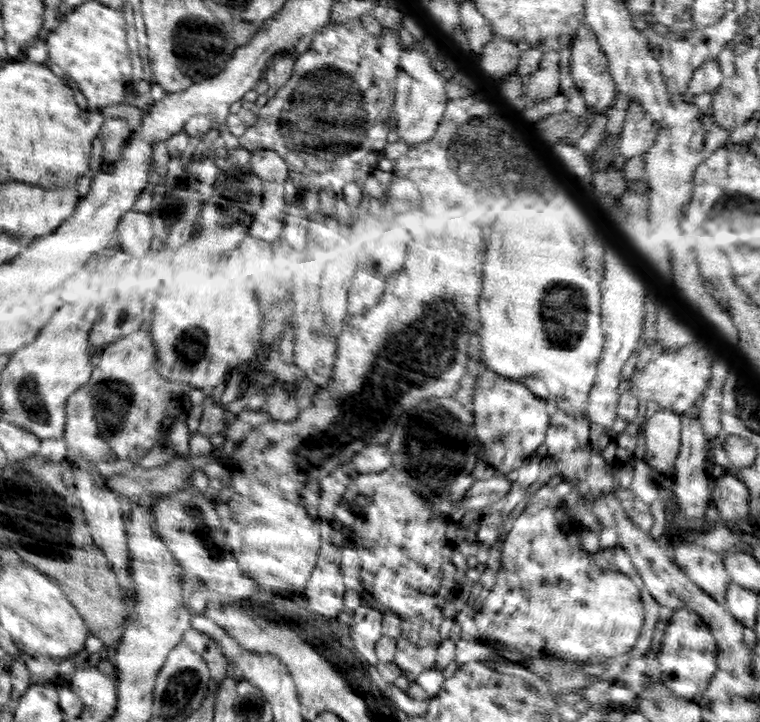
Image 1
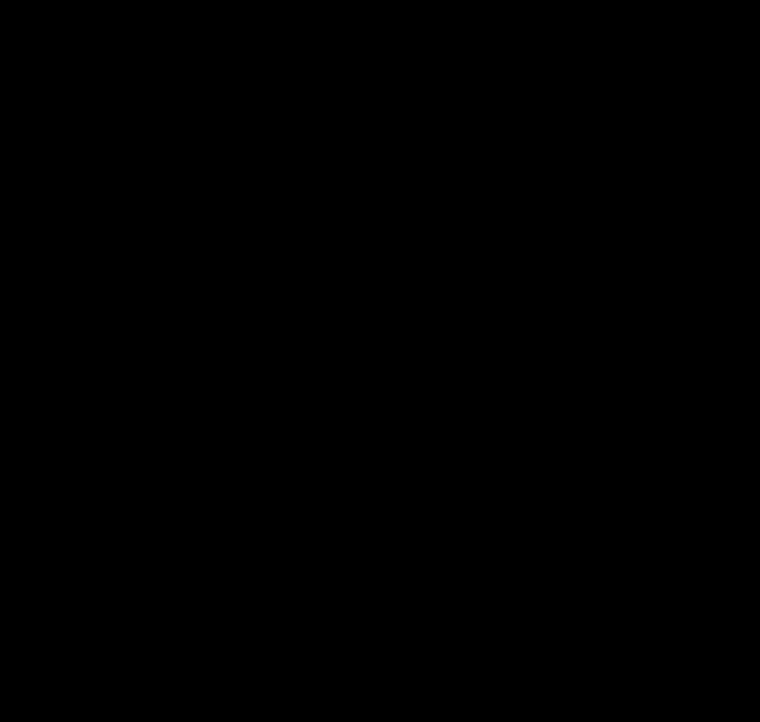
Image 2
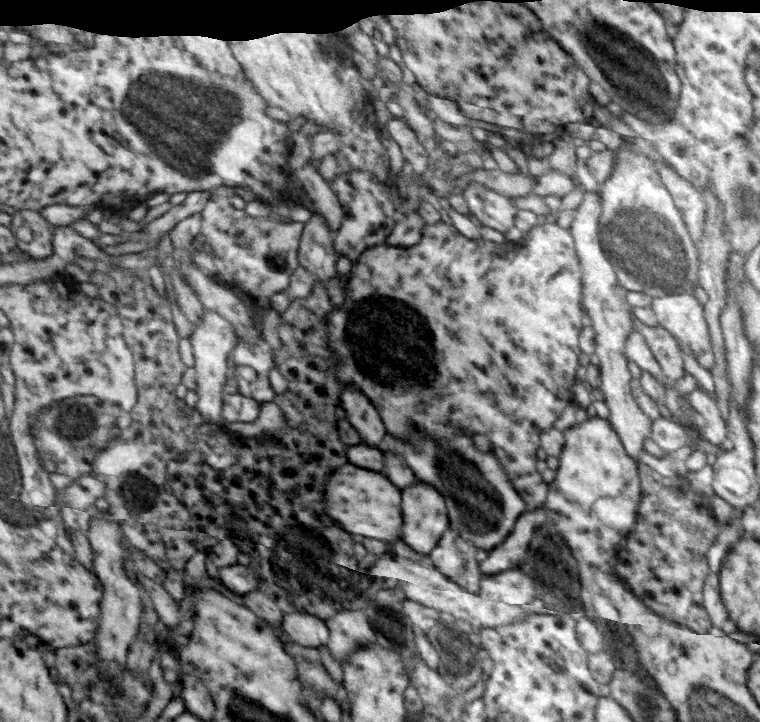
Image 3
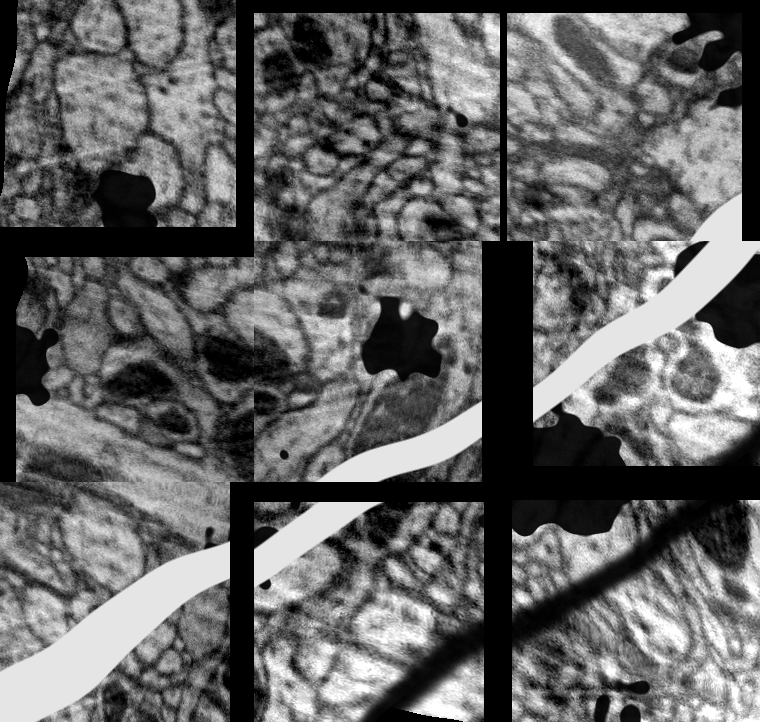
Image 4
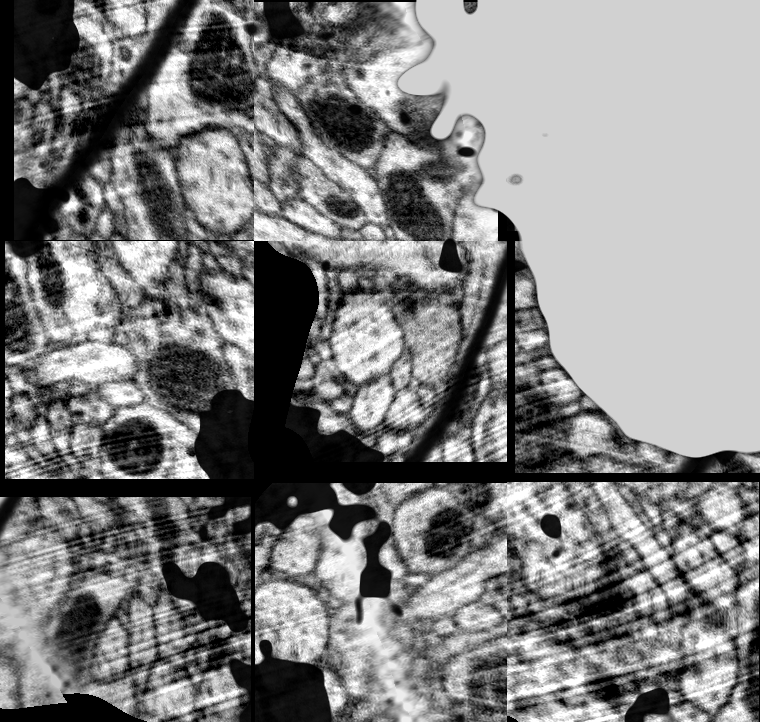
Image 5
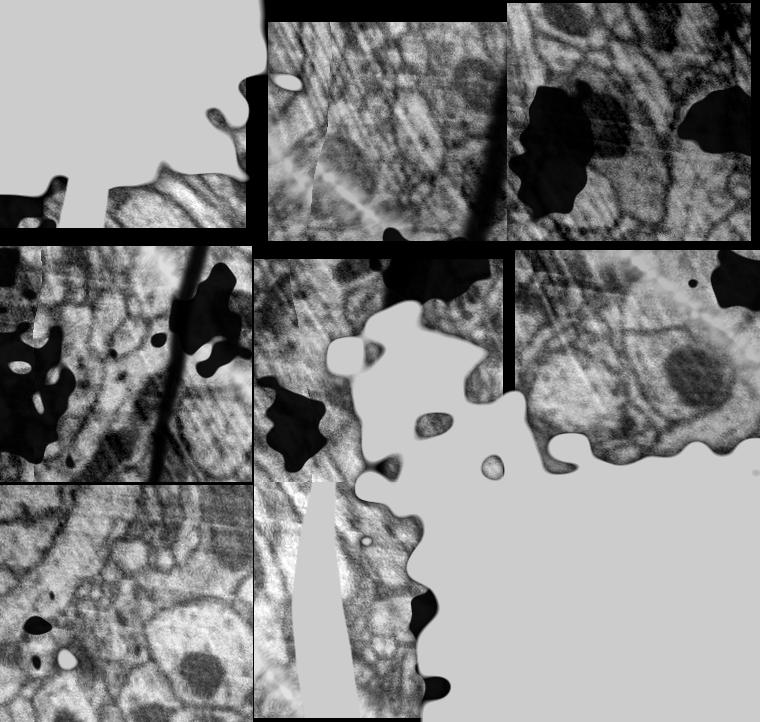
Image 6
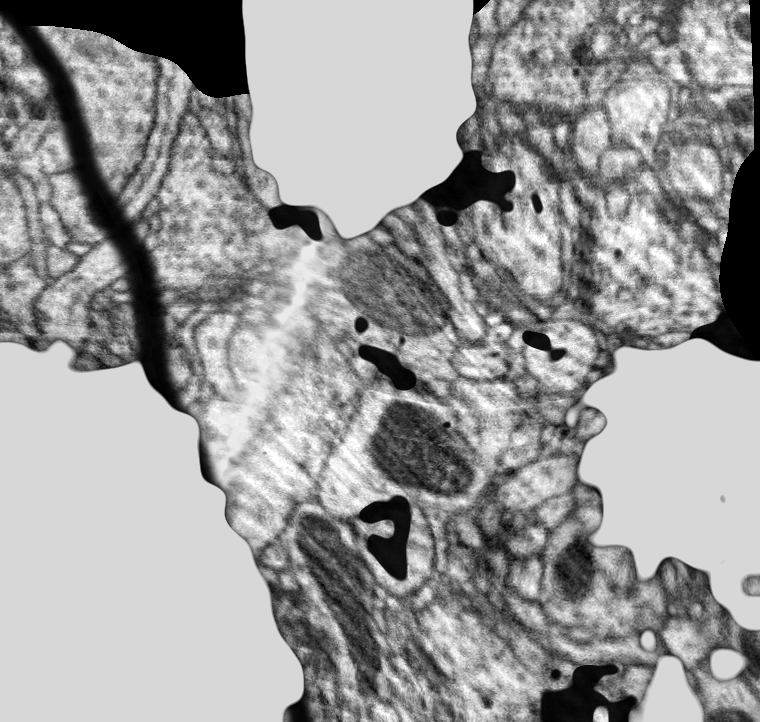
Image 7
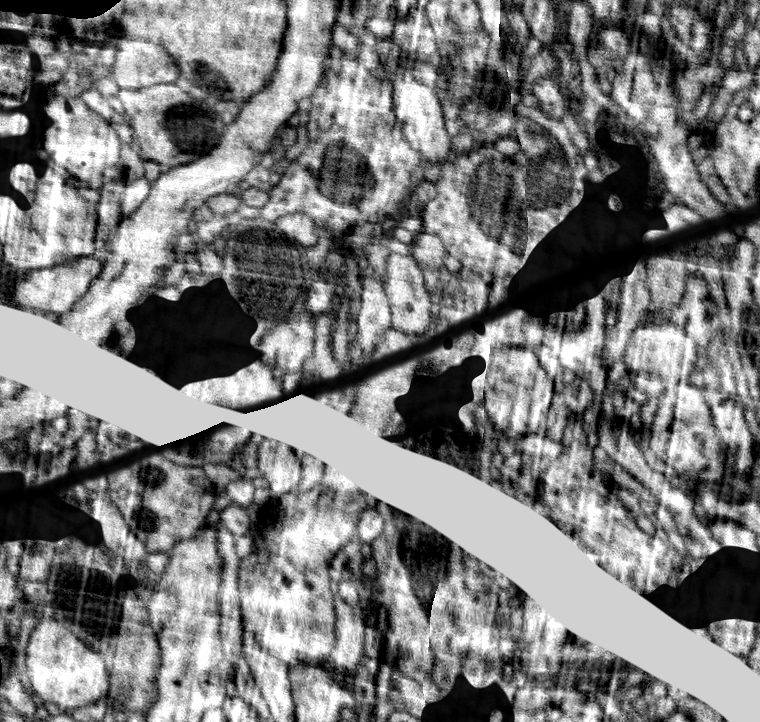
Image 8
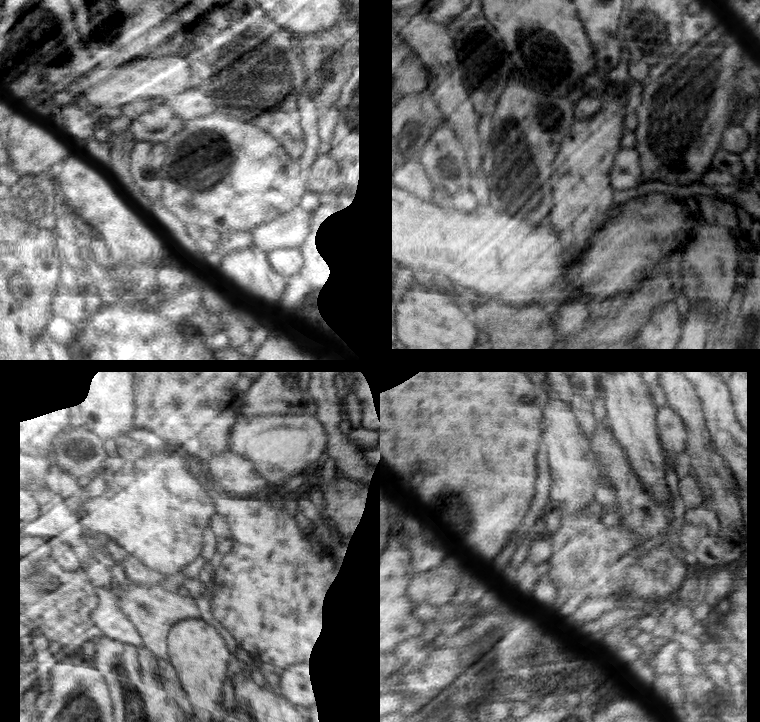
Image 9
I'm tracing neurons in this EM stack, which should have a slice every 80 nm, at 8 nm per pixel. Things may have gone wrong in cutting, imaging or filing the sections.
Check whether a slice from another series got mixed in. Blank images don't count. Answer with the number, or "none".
3

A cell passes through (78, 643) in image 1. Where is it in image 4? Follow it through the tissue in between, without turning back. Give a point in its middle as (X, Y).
(104, 542)

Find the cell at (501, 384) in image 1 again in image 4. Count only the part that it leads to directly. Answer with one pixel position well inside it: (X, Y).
(598, 538)

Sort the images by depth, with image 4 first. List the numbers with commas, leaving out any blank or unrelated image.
4, 9, 5, 7, 8, 6, 1

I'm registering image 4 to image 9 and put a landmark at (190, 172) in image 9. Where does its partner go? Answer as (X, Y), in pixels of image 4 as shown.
(710, 528)

